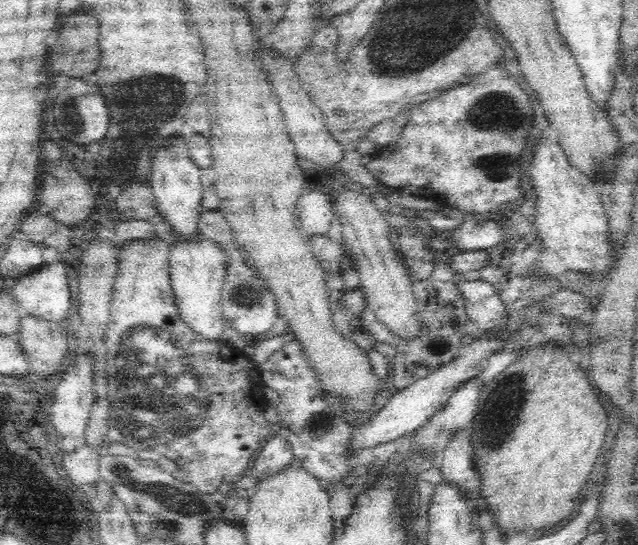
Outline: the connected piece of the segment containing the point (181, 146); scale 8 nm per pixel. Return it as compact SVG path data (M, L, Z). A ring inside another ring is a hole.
M176 137L167 151L160 147L152 159L150 186L156 201L156 212L170 225L171 234L177 236L177 240L200 236L200 215L204 212L202 198L206 189L200 182L200 169L192 162L186 140L182 140L182 137Z

